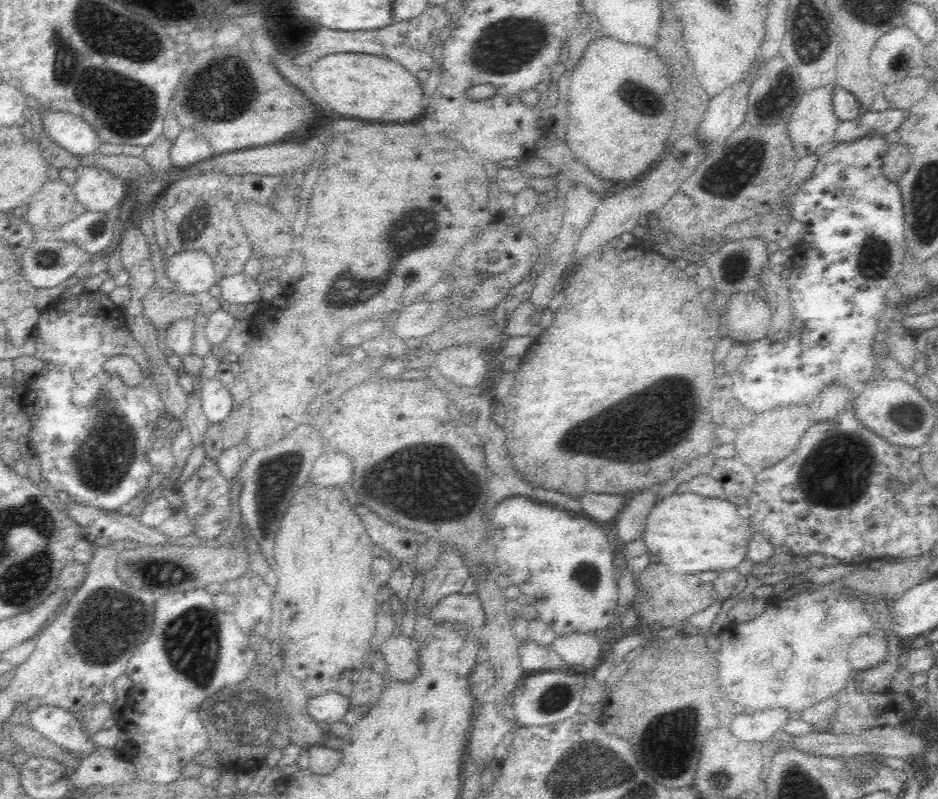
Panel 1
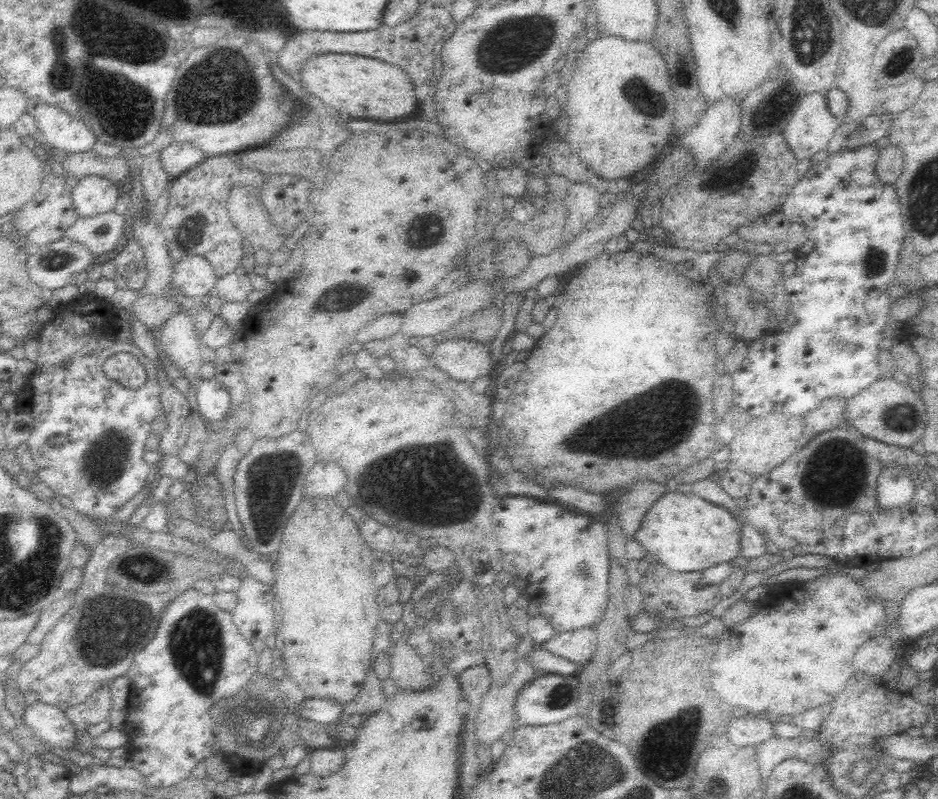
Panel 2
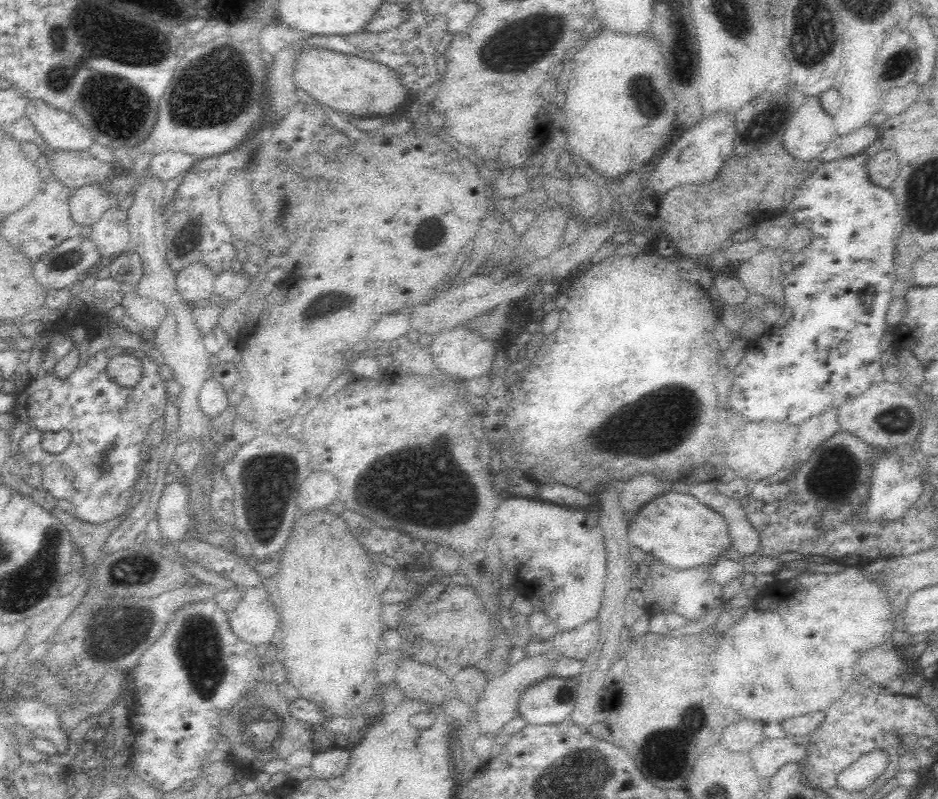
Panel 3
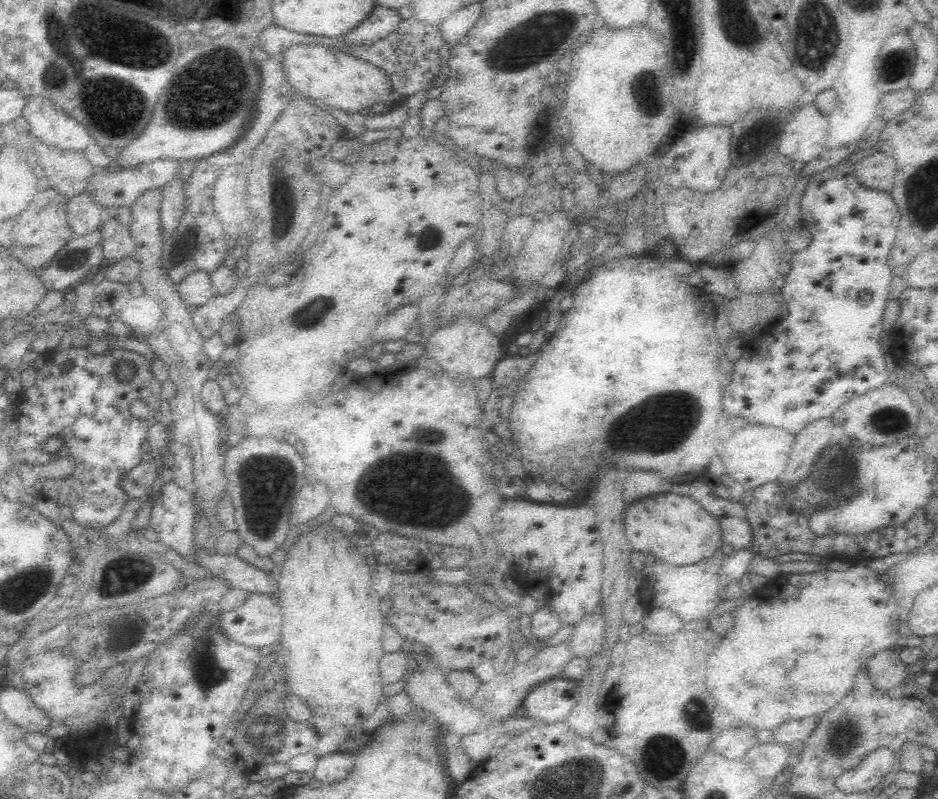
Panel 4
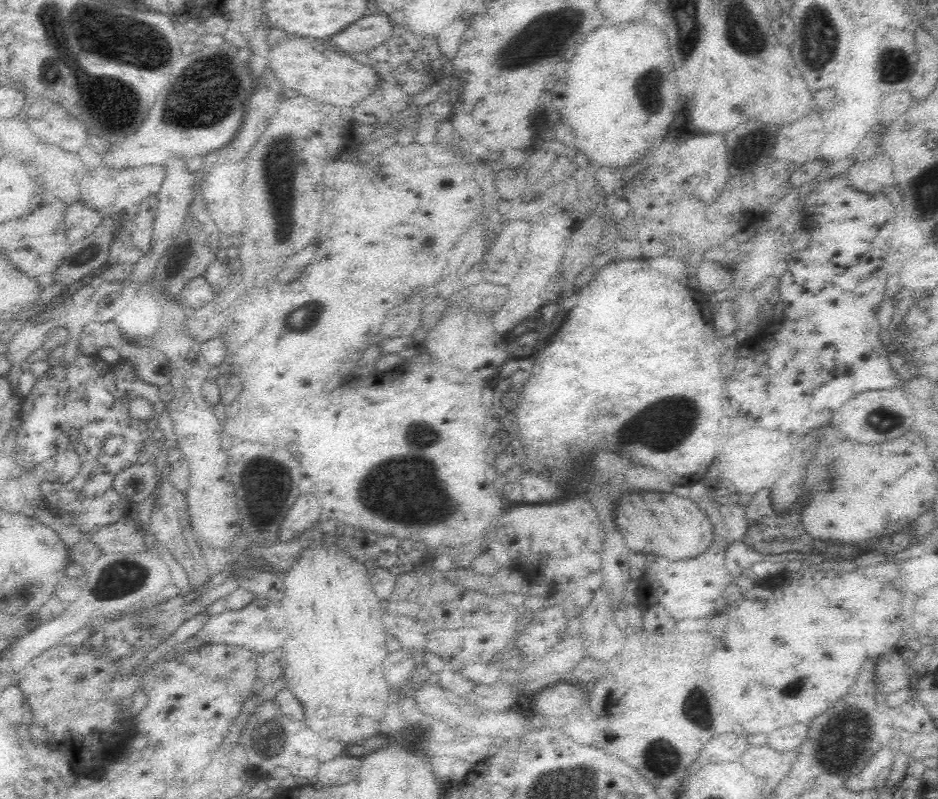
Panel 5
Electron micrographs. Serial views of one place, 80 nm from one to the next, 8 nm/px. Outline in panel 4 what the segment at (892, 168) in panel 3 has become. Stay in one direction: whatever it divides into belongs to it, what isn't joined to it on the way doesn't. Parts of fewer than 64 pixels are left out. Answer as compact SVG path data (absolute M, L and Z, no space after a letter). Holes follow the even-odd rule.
M876 150L866 156L856 157L854 175L860 185L889 193L894 184L896 163L890 153Z

